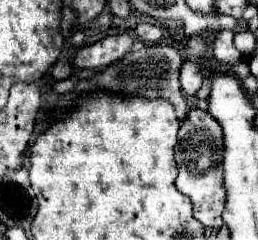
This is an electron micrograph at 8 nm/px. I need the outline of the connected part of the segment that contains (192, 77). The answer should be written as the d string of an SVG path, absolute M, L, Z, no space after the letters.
M184 62L182 64L182 68L180 68L180 84L182 84L184 94L192 96L202 86L202 80L204 80L204 74L194 62Z

